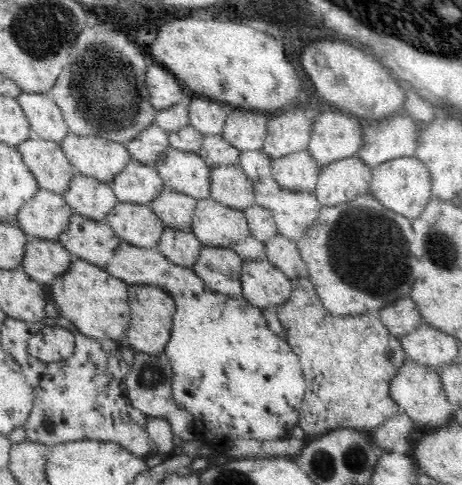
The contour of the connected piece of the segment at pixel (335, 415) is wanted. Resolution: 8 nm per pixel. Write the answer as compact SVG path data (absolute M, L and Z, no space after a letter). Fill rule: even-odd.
M299 281L293 288L290 298L274 309L286 331L285 340L298 355L304 376L306 376L308 388L300 404L298 426L304 428L308 436L316 437L330 430L344 428L370 432L384 424L384 420L397 415L400 408L390 396L389 384L405 360L405 350L401 345L401 340L384 328L384 323L380 322L381 318L377 313L332 316L332 313L322 306L322 301L312 286L304 288L304 282Z

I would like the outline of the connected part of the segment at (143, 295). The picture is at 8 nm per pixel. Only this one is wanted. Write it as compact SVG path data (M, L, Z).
M130 285L130 322L126 330L126 342L134 352L160 354L164 353L166 342L169 341L172 328L172 314L174 314L174 298L166 294L165 288L144 288L144 286Z

